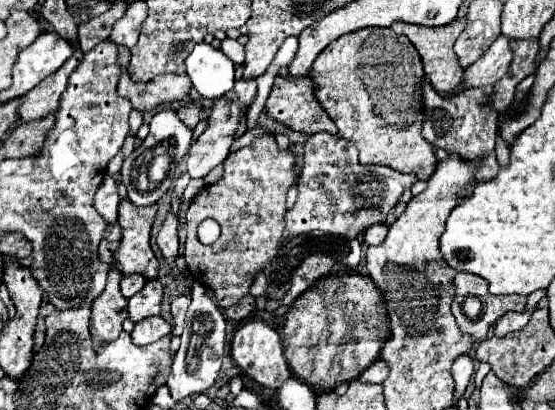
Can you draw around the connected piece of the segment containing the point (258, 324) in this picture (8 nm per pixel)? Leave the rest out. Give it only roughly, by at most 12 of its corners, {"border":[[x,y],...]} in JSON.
{"border":[[263,321],[237,329],[235,365],[263,387],[291,375],[279,333]]}

